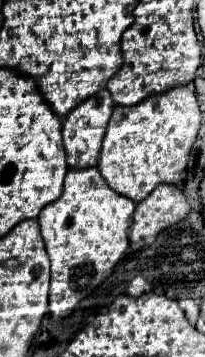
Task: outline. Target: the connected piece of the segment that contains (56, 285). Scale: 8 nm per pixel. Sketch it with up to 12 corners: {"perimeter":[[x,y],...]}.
{"perimeter":[[69,169],[37,219],[49,315],[69,317],[127,255],[135,203]]}

